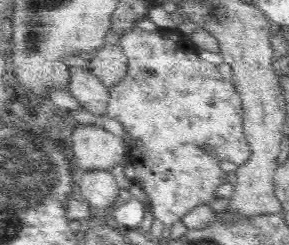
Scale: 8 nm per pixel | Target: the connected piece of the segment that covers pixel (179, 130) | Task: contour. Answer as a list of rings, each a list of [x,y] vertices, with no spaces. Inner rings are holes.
[[[133,28],[119,41],[128,58],[128,69],[121,82],[108,87],[110,96],[105,115],[125,126],[124,130],[135,139],[131,160],[135,165],[135,177],[131,182],[139,184],[147,194],[152,216],[172,229],[173,223],[181,221],[195,206],[207,205],[214,200],[215,188],[229,182],[230,176],[219,170],[219,160],[229,160],[239,167],[251,156],[243,130],[243,102],[233,82],[223,80],[218,65],[203,60],[196,53],[195,44],[183,30],[149,32]],[[199,144],[213,146],[217,156],[201,152],[197,148]]]

